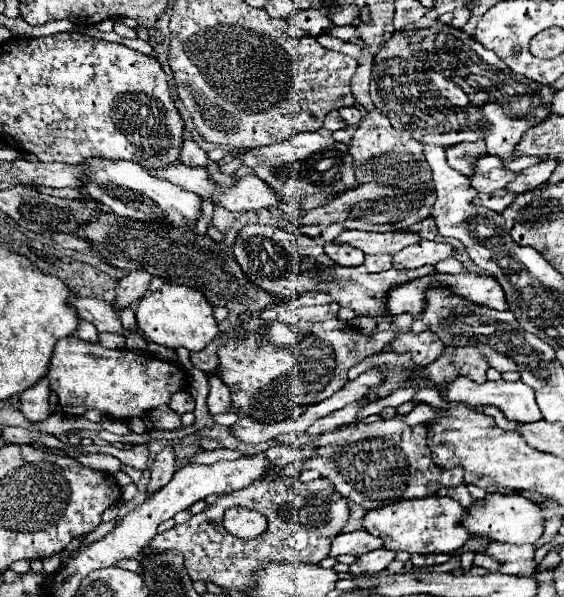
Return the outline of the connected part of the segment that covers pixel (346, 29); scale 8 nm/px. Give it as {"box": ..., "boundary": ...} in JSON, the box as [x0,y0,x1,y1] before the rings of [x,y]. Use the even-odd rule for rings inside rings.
{"box":[326,26,354,40],"boundary":[[[332,26],[330,28],[330,32],[326,32],[326,34],[330,34],[330,36],[334,36],[334,38],[340,38],[340,40],[350,40],[350,38],[354,38],[354,26]]]}

